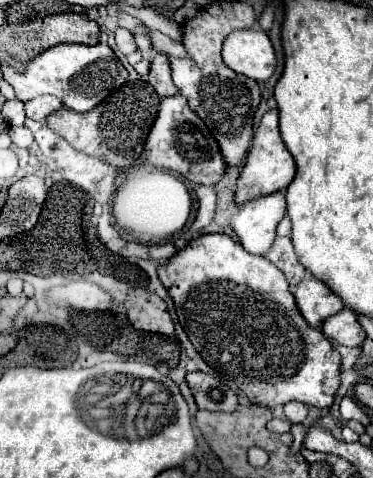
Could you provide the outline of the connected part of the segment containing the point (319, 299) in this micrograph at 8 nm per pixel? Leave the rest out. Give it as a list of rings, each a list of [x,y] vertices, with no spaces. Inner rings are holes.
[[[307,276],[295,288],[295,298],[297,298],[297,306],[303,314],[303,318],[313,328],[321,328],[321,324],[329,316],[333,316],[345,308],[341,298],[337,294],[333,294],[333,290],[329,290],[329,286],[325,286],[325,282],[321,282],[313,276]]]

